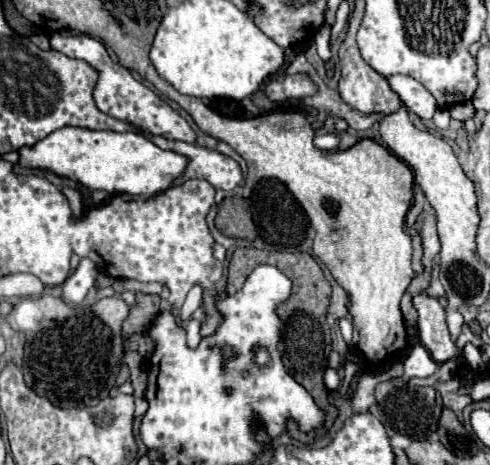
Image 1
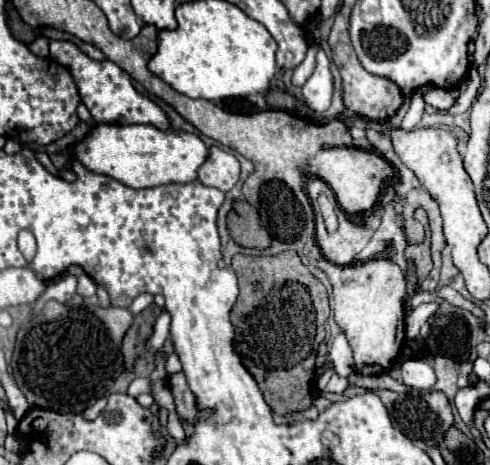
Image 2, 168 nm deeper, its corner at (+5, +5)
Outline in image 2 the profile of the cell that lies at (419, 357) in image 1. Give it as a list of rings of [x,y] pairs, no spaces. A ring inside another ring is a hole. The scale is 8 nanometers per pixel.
[[[410,357],[402,363],[402,379],[406,385],[418,391],[430,391],[436,383],[436,373],[424,357]]]

